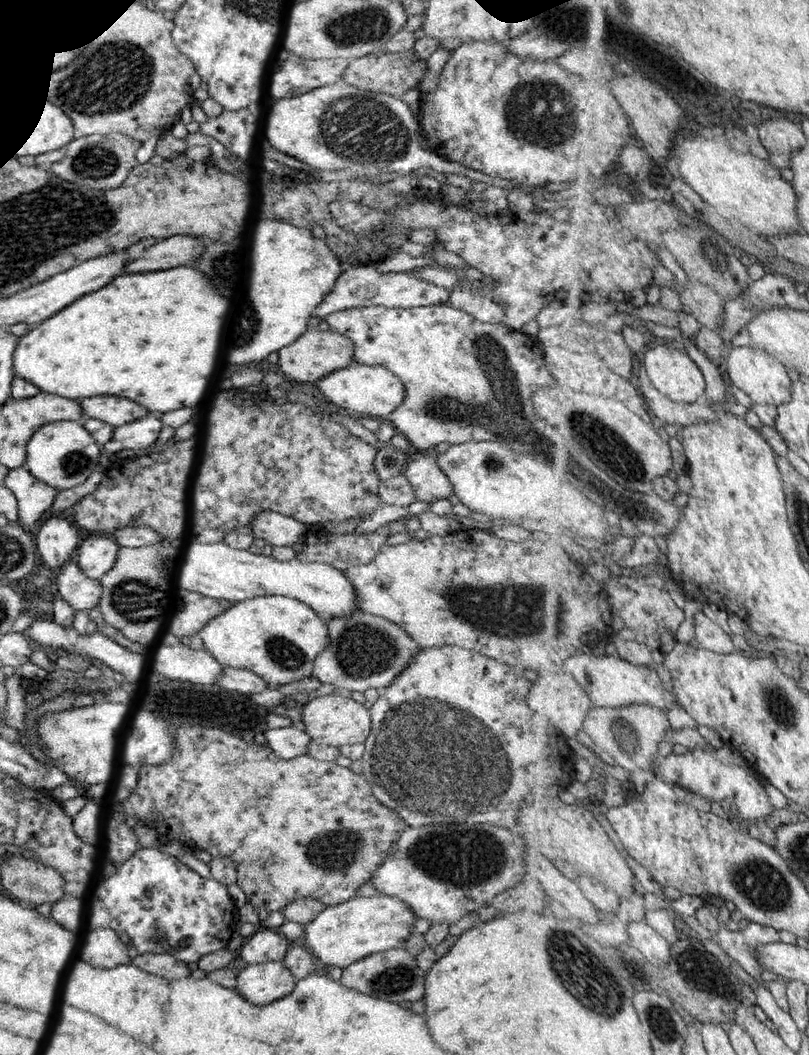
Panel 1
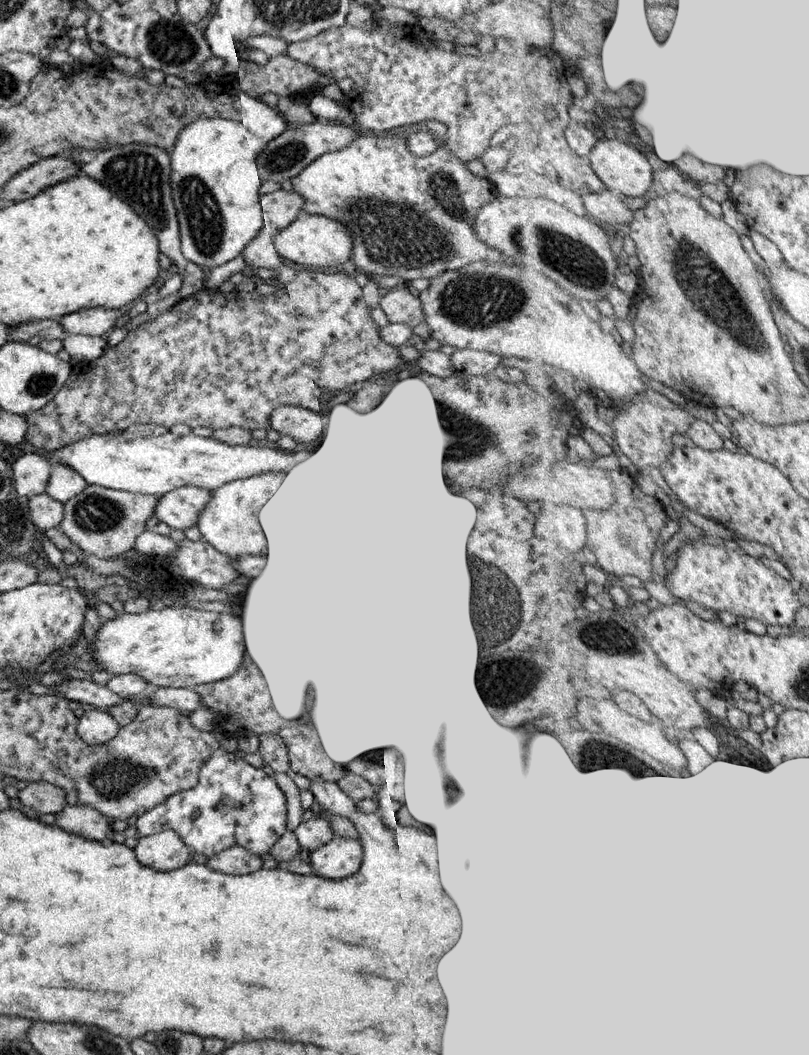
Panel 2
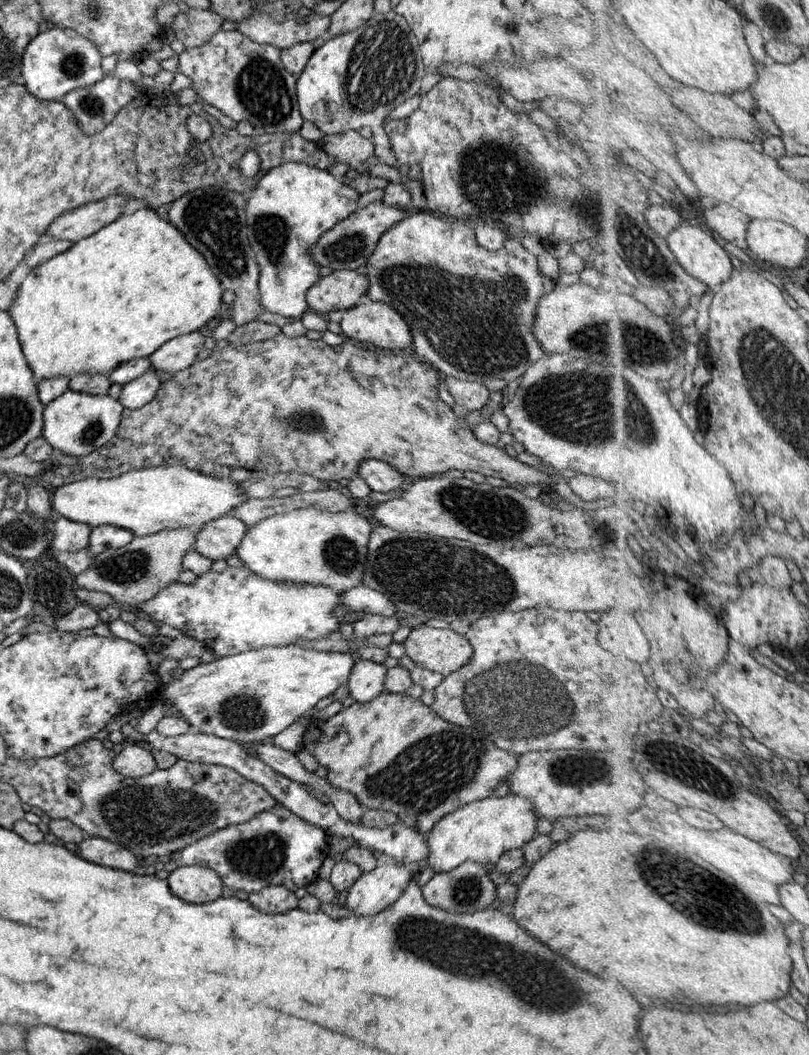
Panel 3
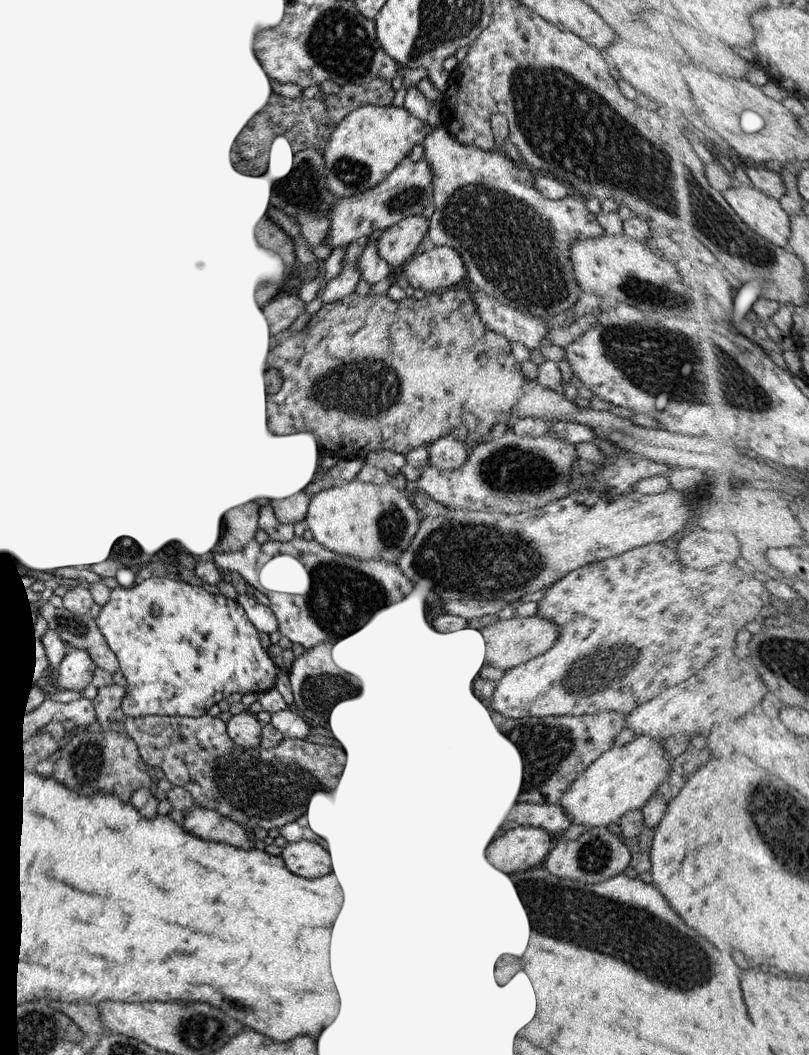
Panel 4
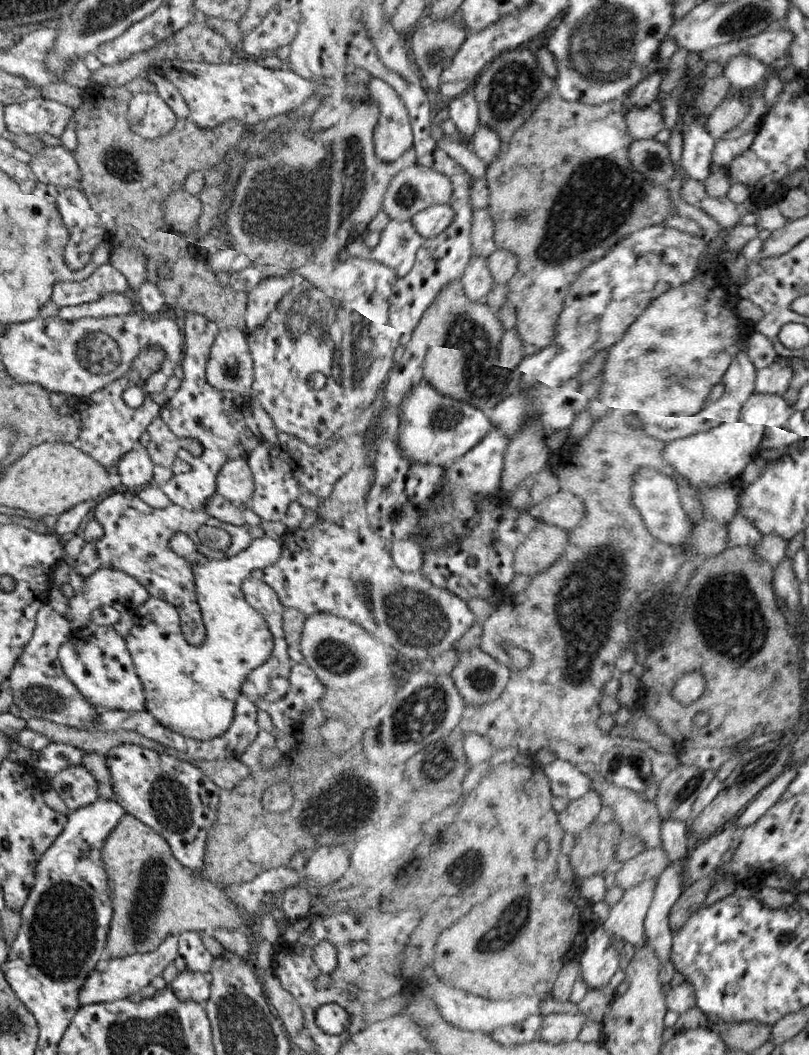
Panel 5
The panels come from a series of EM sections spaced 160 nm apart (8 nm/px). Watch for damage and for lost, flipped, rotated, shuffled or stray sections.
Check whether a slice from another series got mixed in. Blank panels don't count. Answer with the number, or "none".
5

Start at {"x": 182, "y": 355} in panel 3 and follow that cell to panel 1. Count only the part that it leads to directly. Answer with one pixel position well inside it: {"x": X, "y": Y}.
{"x": 114, "y": 411}

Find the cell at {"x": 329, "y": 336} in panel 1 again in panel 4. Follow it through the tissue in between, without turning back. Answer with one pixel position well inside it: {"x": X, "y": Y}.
{"x": 399, "y": 243}

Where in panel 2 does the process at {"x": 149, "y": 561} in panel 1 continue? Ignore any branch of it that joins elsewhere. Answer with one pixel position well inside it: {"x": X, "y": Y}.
{"x": 105, "y": 522}

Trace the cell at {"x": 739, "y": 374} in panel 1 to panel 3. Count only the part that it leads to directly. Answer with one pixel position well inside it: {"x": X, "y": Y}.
{"x": 773, "y": 241}

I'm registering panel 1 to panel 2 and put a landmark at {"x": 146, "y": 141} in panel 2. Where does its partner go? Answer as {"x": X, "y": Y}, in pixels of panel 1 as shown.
{"x": 227, "y": 246}

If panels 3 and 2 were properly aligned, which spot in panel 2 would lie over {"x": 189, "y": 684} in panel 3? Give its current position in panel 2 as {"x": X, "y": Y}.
{"x": 139, "y": 641}

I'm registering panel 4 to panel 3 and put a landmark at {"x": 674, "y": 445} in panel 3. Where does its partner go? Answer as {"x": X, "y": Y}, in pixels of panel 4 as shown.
{"x": 777, "y": 400}

